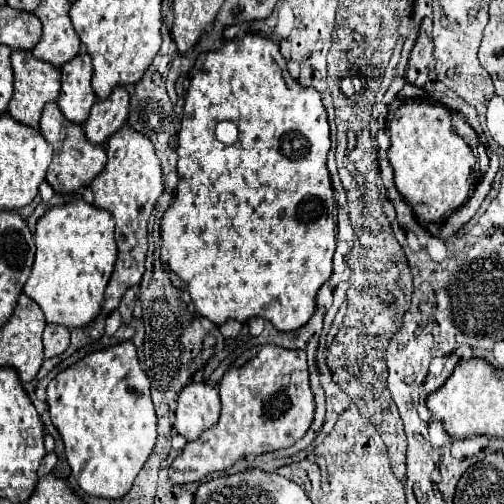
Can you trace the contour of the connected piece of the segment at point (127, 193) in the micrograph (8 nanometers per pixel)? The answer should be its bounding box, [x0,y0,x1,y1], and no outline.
[90,125,164,313]

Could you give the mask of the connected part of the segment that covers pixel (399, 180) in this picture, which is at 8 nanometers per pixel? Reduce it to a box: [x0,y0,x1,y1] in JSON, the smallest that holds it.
[388,101,474,223]

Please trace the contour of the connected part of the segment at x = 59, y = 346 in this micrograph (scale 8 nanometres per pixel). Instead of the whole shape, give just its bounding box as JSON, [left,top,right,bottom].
[44,323,70,357]

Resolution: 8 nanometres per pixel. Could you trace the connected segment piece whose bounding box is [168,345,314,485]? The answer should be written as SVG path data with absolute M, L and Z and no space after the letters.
M264 345L246 365L226 371L218 385L222 399L220 421L198 441L186 443L182 453L172 461L168 469L172 485L188 485L210 473L228 471L236 461L248 455L286 449L294 445L312 425L314 395L308 381L306 353L302 351Z

